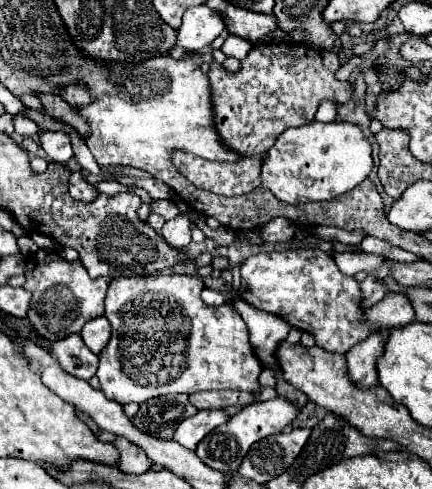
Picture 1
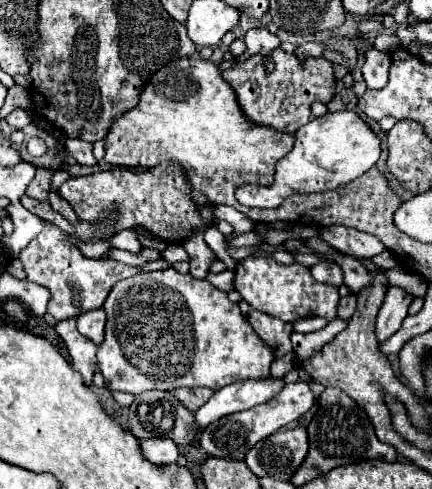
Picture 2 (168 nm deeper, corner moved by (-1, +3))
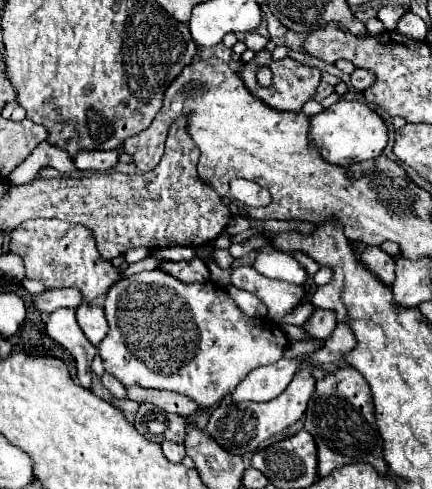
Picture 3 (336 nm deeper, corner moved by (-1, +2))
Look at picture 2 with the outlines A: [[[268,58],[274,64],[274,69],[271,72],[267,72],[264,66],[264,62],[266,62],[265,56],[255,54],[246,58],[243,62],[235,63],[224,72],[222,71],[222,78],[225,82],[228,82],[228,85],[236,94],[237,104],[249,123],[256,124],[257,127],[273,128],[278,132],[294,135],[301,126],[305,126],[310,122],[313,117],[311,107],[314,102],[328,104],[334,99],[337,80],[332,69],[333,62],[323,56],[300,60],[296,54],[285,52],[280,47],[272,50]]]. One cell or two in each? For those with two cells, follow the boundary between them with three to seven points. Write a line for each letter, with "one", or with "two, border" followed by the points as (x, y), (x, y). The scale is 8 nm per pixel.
A: one

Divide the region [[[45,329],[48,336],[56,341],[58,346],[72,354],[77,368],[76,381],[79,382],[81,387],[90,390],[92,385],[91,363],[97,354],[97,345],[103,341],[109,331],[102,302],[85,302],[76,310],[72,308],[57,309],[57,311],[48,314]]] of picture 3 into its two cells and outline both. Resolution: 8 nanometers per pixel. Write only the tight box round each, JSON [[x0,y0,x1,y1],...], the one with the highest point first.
[[75,302,109,345],[45,308,97,390]]

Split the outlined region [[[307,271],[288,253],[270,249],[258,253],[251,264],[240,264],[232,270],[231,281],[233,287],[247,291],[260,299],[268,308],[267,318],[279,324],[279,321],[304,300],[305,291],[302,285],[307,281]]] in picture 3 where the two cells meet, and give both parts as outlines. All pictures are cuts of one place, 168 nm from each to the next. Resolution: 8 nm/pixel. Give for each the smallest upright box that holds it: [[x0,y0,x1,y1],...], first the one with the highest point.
[[251,249,307,286],[232,264,304,324]]

